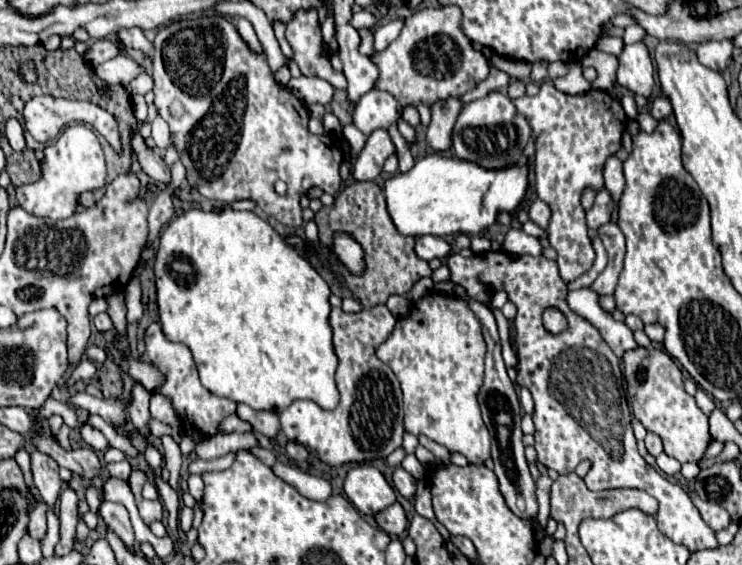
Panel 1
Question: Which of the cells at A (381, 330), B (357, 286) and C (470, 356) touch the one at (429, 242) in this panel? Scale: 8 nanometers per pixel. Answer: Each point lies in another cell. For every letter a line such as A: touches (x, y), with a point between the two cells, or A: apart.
A: apart
B: touches (415, 252)
C: apart

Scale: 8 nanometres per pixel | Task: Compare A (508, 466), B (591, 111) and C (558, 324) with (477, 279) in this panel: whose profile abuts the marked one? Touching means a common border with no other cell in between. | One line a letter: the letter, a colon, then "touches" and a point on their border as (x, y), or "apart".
A: touches (475, 299)
B: touches (559, 273)
C: touches (564, 316)

